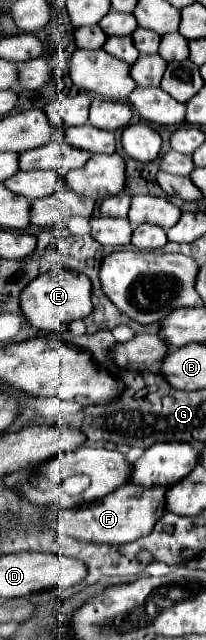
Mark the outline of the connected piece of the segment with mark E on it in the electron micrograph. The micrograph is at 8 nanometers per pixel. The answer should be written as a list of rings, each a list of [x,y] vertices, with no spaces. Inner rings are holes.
[[[73,271],[63,273],[43,273],[41,277],[33,279],[23,291],[21,291],[21,311],[31,327],[45,331],[45,333],[57,333],[61,331],[61,325],[71,323],[75,319],[85,319],[89,311],[93,309],[91,303],[91,281]]]

